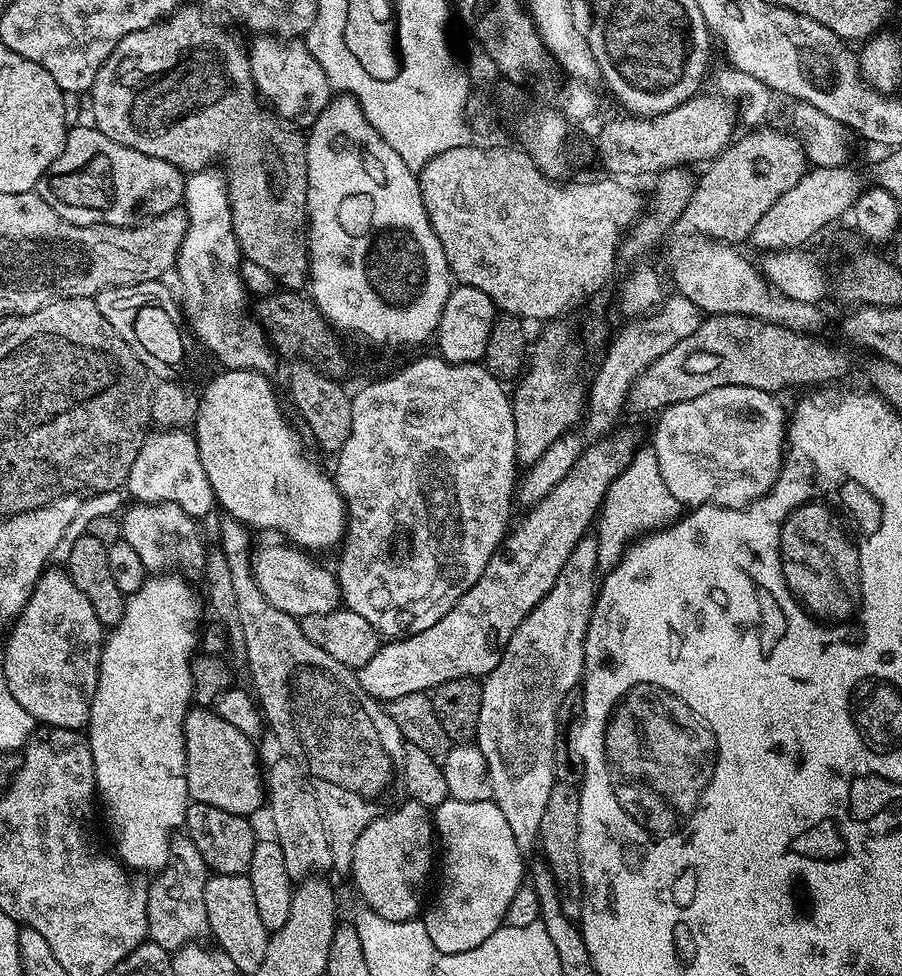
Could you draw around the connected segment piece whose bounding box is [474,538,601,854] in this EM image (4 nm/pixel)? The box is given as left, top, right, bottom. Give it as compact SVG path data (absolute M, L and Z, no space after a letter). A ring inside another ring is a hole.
M585 538L577 542L570 554L570 558L566 558L566 566L562 566L562 571L558 573L554 586L550 586L550 594L546 594L546 598L542 598L538 602L538 606L534 606L534 610L530 614L526 614L526 618L518 626L518 630L514 630L510 642L505 646L498 666L488 676L483 677L482 680L484 685L482 690L482 714L478 714L478 730L476 731L474 743L476 747L482 750L482 754L486 758L488 777L492 787L492 799L495 800L498 810L502 810L502 815L506 818L506 822L510 822L510 830L514 830L514 838L518 842L521 852L525 854L531 853L531 848L535 849L537 847L542 814L546 814L546 802L550 798L550 790L553 784L557 783L555 766L555 748L558 745L558 738L556 738L556 715L559 714L560 707L564 704L564 699L571 694L572 687L575 684L577 687L581 683L584 674L586 630L592 627L592 611L594 610L594 602L598 595L596 568L599 569L601 567L600 559L598 558L599 549L599 543L592 538Z

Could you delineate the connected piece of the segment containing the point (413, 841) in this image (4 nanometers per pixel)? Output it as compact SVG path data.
M417 800L405 801L397 811L389 809L366 826L351 856L350 874L364 900L363 905L386 921L394 922L412 920L421 913L425 903L424 888L436 851L435 825L430 810Z

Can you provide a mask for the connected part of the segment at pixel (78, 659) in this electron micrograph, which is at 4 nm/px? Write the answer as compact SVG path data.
M45 571L39 579L38 591L33 599L25 604L22 613L11 625L12 637L4 648L2 671L6 674L6 686L14 694L14 702L22 706L33 718L33 721L49 728L70 728L80 730L90 718L90 706L100 673L100 650L106 639L105 625L100 623L90 598L74 586L67 571Z

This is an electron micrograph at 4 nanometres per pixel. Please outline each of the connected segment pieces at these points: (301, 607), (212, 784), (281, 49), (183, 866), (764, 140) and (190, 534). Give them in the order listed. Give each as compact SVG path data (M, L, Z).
M287 543L272 544L255 553L252 561L252 573L256 576L262 594L272 606L278 610L286 610L286 614L303 618L310 614L326 614L341 607L342 597L338 576L335 571L315 564L313 557L295 546Z
M199 706L189 709L183 724L183 736L186 752L187 790L191 801L216 806L230 814L247 818L259 810L263 800L266 800L266 788L262 768L258 766L258 758L251 737L244 735L209 707Z
M261 35L254 40L256 41L248 49L251 76L257 93L266 102L272 102L271 107L281 121L300 130L311 128L322 110L326 110L328 103L334 99L334 90L322 66L318 66L303 43L289 42L269 35Z
M186 834L173 835L168 843L168 861L166 866L151 877L152 884L147 885L148 901L146 902L146 914L148 915L148 940L164 947L168 953L175 954L181 948L195 945L203 936L209 935L208 919L206 918L206 882L210 875L208 864L198 852L197 846Z
M748 130L744 137L733 139L728 149L721 156L716 157L703 169L704 177L699 177L692 189L692 197L682 210L682 214L676 220L675 231L684 236L709 236L709 241L740 246L740 243L751 237L754 226L758 226L758 220L770 206L786 190L798 186L798 182L804 176L809 167L808 158L805 156L804 148L795 135L779 136L776 132L760 132L762 130Z
M132 502L123 509L120 520L120 532L127 544L134 546L138 558L142 558L145 573L164 574L175 570L185 577L203 577L206 545L200 541L197 521L173 504L141 504Z

